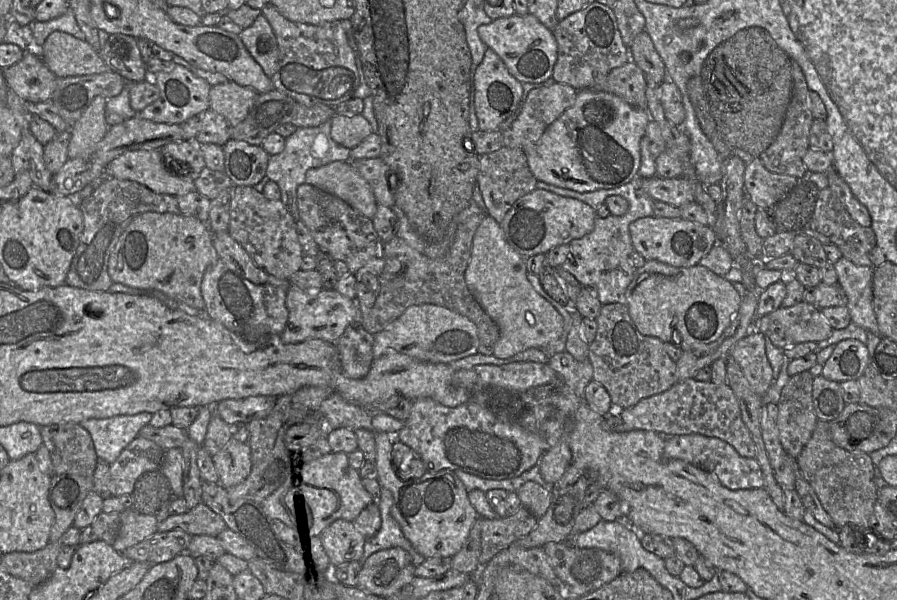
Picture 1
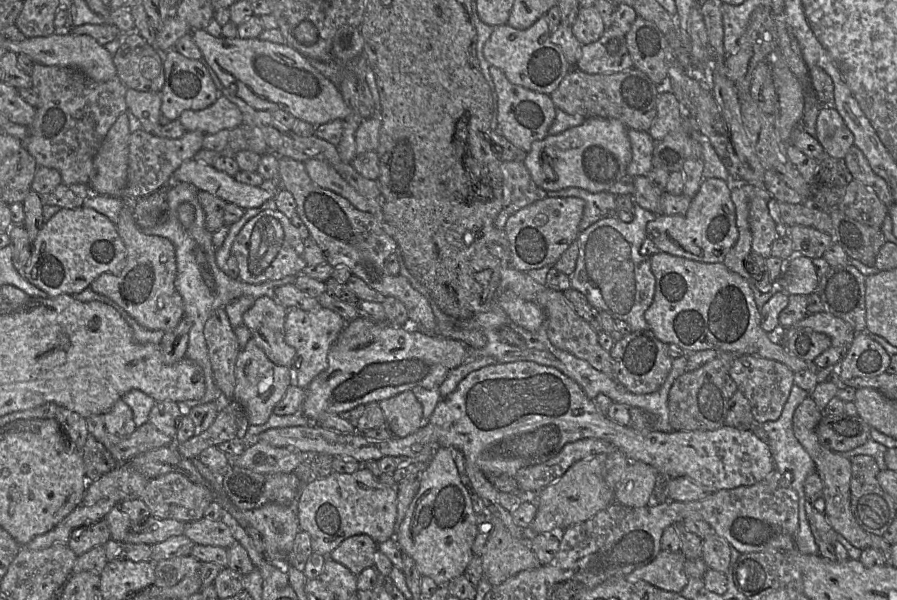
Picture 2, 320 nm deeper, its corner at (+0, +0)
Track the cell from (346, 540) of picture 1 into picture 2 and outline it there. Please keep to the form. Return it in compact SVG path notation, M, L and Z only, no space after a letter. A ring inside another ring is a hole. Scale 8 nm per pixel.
M366 534L354 535L343 540L328 555L328 558L343 565L354 575L358 575L365 568L374 566L377 545Z

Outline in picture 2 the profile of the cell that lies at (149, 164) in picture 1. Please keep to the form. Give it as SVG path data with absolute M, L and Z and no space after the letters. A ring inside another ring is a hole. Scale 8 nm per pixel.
M193 159L184 161L172 175L172 182L185 182L243 209L258 208L273 199L277 191L239 182L225 172Z

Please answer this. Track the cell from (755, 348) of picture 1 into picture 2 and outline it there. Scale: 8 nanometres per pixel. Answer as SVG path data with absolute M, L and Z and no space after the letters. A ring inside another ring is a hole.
M751 355L736 356L729 376L748 400L756 423L777 420L794 385L794 372L788 366L776 360Z

